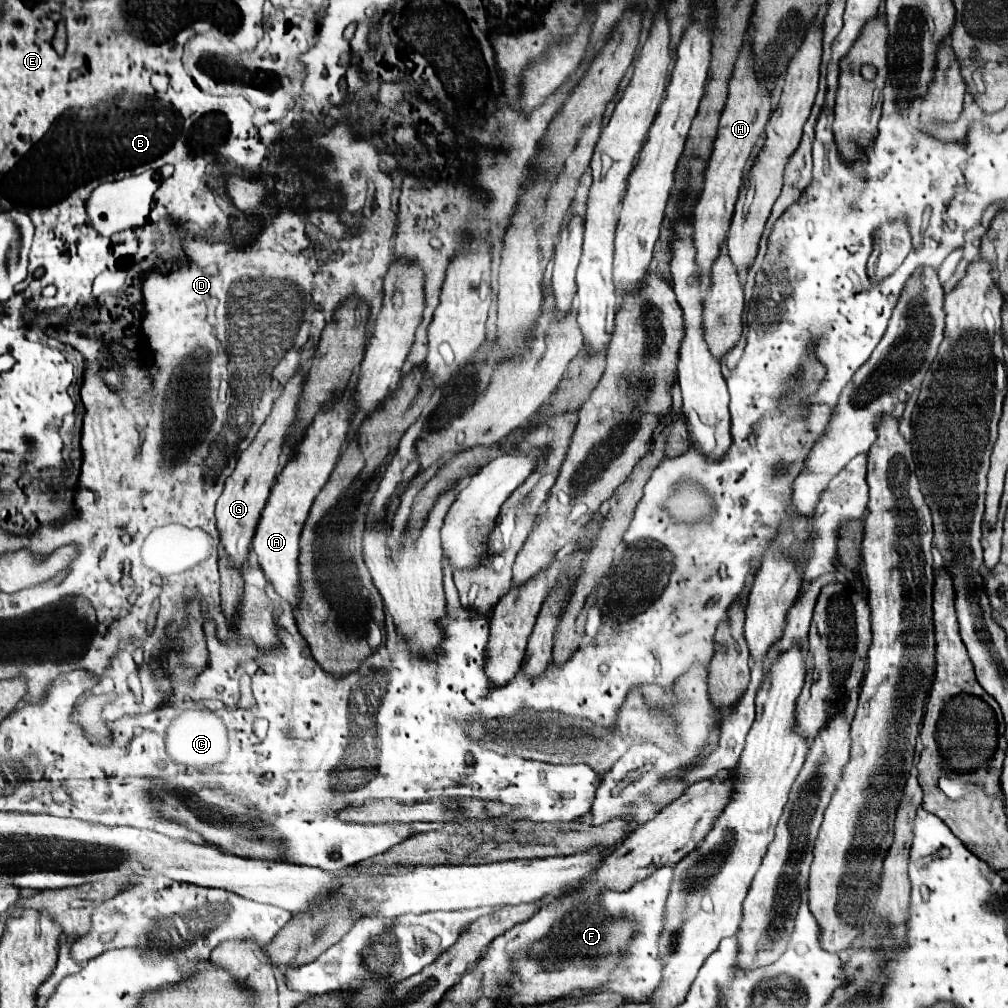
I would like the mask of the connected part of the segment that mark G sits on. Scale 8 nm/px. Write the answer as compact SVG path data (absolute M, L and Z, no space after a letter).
M299 367L295 375L285 383L281 395L275 399L273 409L265 423L261 425L259 433L255 435L253 443L241 453L235 471L225 479L225 489L221 497L217 499L217 529L223 541L223 549L229 555L229 561L235 565L235 569L243 571L243 565L247 563L247 553L249 545L255 535L257 521L261 517L261 511L265 507L265 501L269 497L269 491L275 483L275 477L279 473L279 463L281 463L281 453L285 447L285 439L289 433L289 427L293 427L297 419L297 407L301 401L303 393L303 383L305 383L305 373Z

